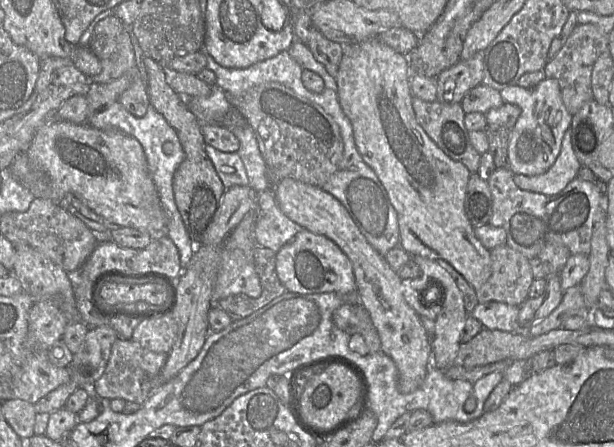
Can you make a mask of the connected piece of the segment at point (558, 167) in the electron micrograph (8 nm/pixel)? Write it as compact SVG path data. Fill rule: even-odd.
M569 128L564 134L556 161L547 172L537 176L514 175L517 187L550 196L560 193L568 183L575 179L581 164L572 148L571 135Z

